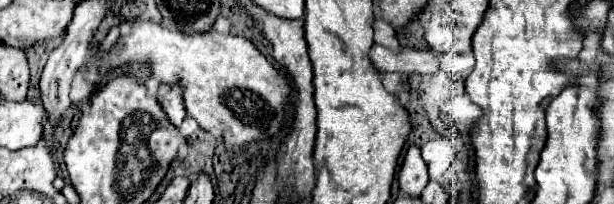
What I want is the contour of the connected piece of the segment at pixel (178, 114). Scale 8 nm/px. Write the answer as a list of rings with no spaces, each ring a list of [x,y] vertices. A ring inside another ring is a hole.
[[[175,83],[173,85],[161,85],[157,91],[159,103],[161,107],[167,111],[167,117],[171,119],[171,123],[175,127],[181,125],[183,117],[185,117],[185,105],[183,105],[183,87]]]

